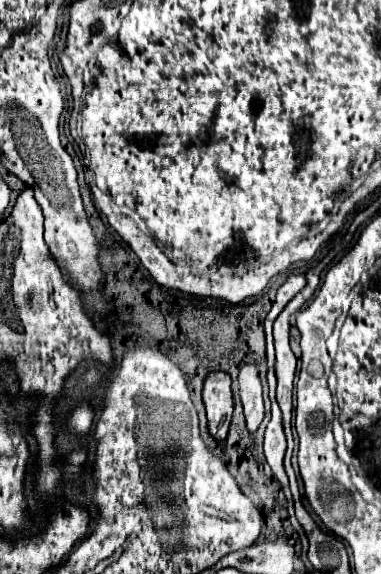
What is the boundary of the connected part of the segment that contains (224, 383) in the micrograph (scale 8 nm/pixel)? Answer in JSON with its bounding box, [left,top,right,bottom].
[202,372,234,440]

